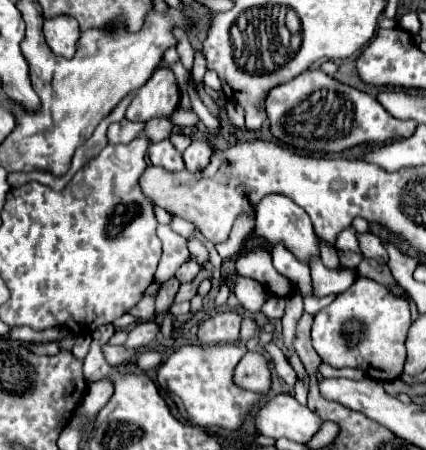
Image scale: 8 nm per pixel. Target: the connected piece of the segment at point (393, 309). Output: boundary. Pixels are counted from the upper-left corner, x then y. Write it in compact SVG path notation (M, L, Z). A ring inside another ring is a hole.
M360 275L348 291L336 297L332 305L316 313L314 325L312 325L312 345L316 353L322 357L322 361L334 369L354 367L354 369L362 369L367 377L387 382L397 379L403 373L404 341L408 335L408 329L410 329L408 303L392 295L384 285L376 283L374 279ZM350 319L358 319L366 325L364 339L360 341L360 347L354 347L354 349L346 347L346 339L340 333L342 325Z

